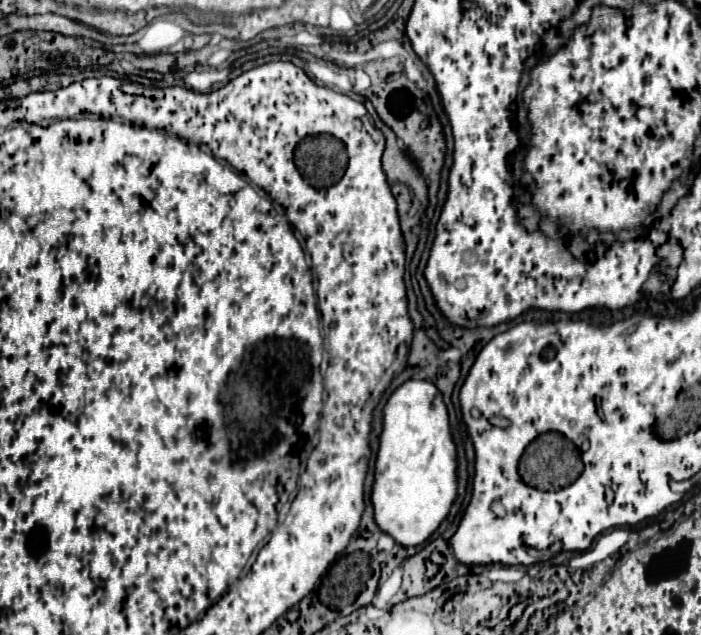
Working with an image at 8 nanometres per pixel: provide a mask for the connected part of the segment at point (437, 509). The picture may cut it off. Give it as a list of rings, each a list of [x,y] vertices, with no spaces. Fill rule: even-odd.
[[[428,380],[404,382],[388,400],[384,408],[384,430],[380,436],[380,450],[376,460],[376,480],[372,488],[374,518],[382,532],[390,534],[402,546],[418,546],[426,542],[440,522],[448,516],[458,496],[458,452],[450,434],[450,418],[446,404],[440,400],[440,390]],[[432,398],[438,406],[432,408]]]

